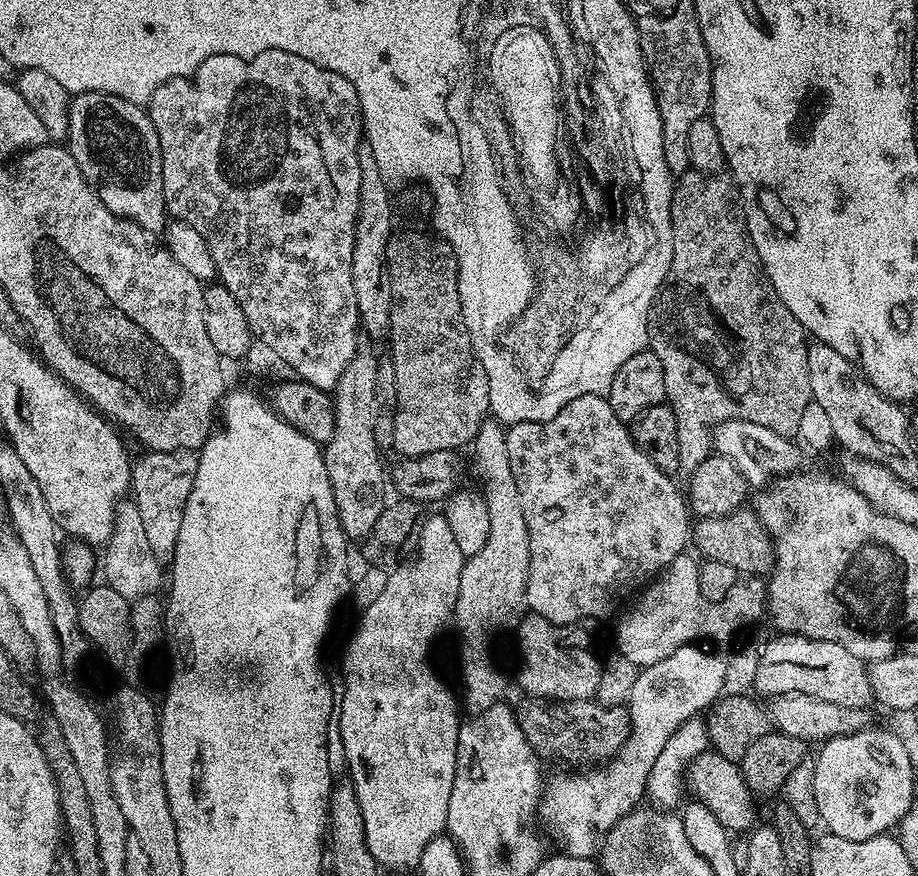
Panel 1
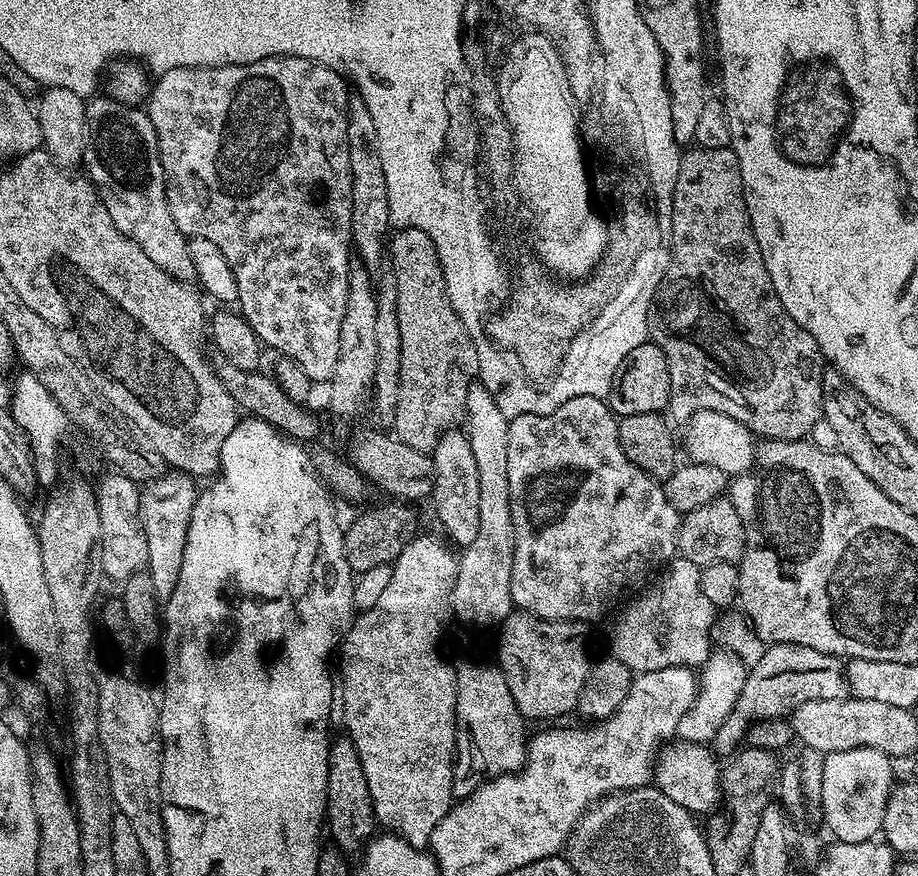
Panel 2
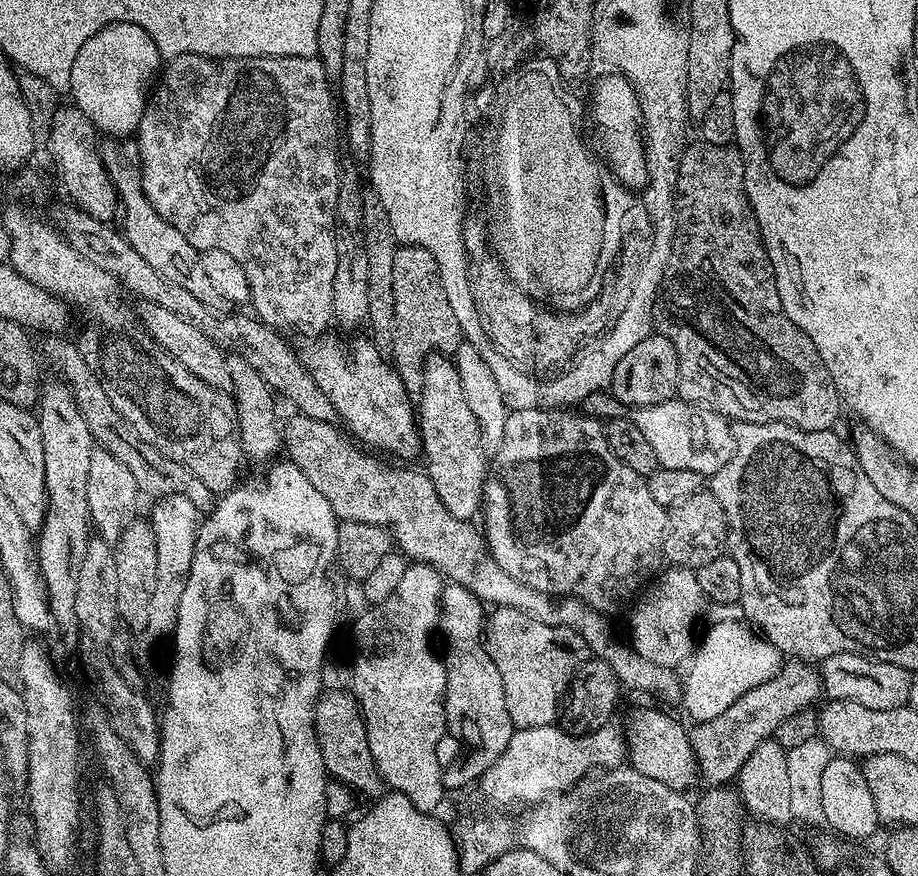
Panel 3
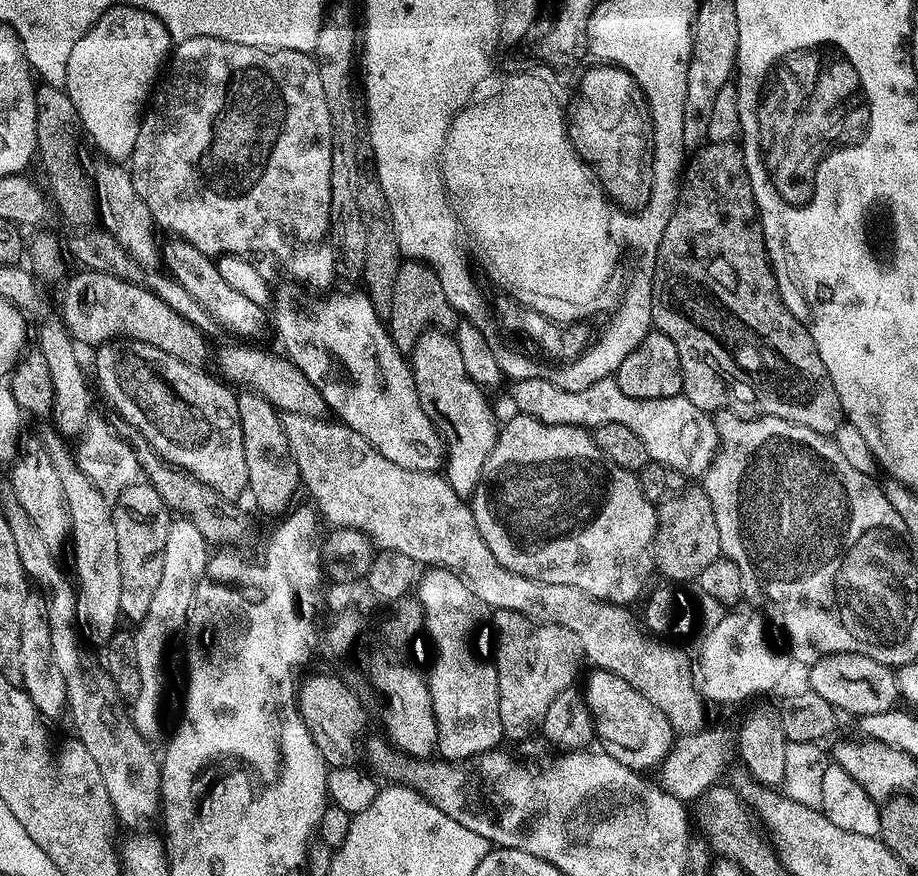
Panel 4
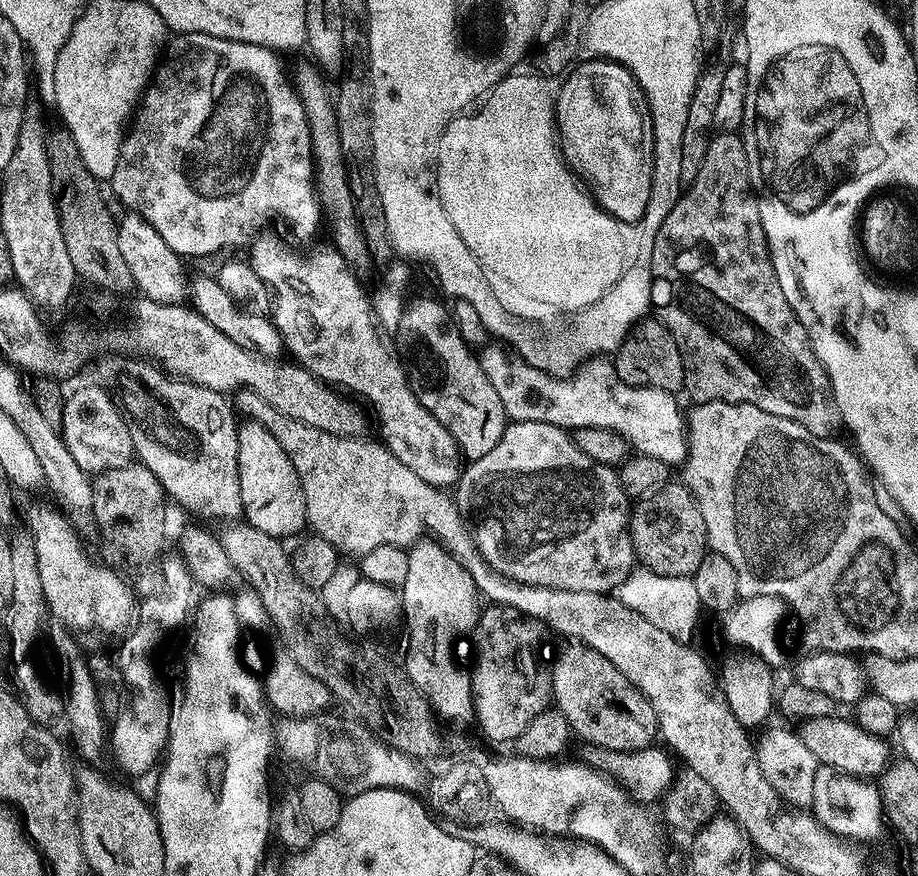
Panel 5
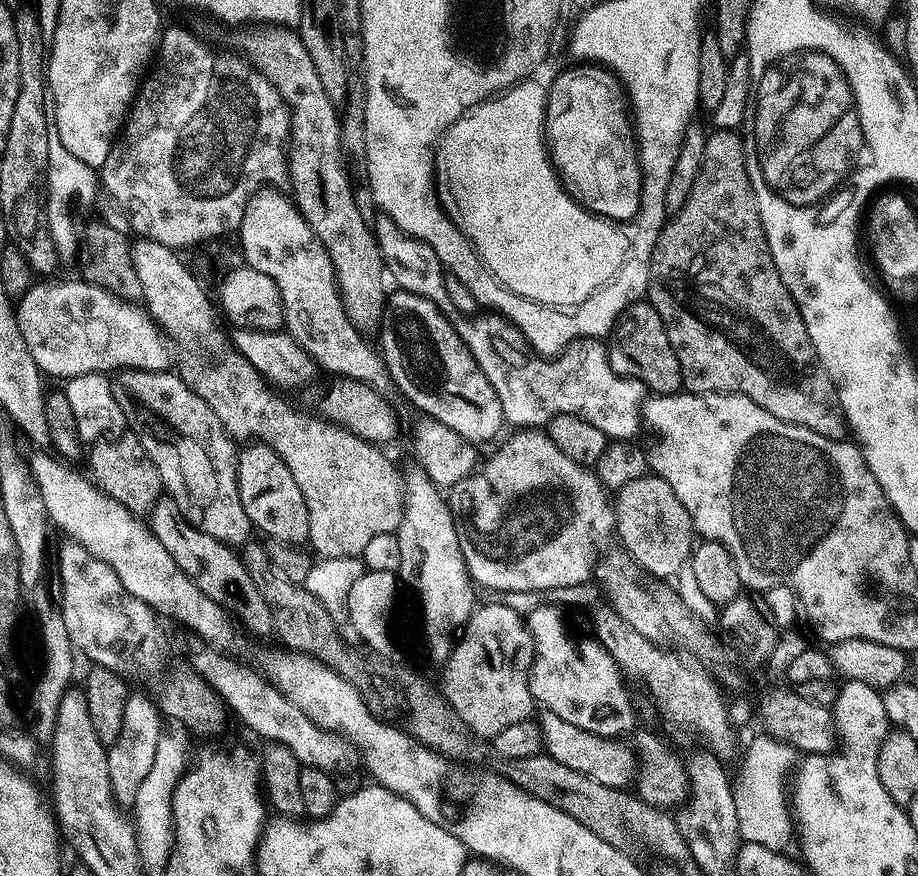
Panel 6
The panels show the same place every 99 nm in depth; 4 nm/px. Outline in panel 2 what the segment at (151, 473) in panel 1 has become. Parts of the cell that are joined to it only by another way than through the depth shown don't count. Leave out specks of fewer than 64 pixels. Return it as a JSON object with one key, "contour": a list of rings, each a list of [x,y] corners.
{"contour":[[[165,471],[163,476],[143,485],[140,493],[140,517],[146,534],[148,551],[148,577],[154,582],[157,601],[167,602],[178,586],[178,574],[182,571],[182,554],[186,554],[186,534],[190,526],[190,514],[196,505],[197,481],[187,472]]]}

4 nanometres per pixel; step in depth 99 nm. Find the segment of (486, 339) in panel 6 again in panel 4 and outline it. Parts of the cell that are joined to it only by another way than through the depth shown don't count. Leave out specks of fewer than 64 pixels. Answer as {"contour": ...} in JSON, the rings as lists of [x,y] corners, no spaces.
{"contour":[[[531,377],[529,380],[517,379],[516,385],[512,388],[512,400],[516,403],[515,411],[525,416],[533,416],[535,420],[541,420],[547,424],[574,424],[581,428],[593,429],[599,424],[606,422],[616,422],[626,426],[638,438],[642,438],[643,445],[646,446],[648,457],[653,463],[663,465],[669,471],[682,472],[701,477],[708,469],[719,447],[719,436],[716,432],[716,423],[713,417],[694,406],[687,396],[671,396],[660,399],[638,399],[624,394],[620,387],[616,385],[615,379],[605,378],[586,386],[586,390],[577,392],[567,392],[552,385],[548,380],[540,380],[538,377]]]}

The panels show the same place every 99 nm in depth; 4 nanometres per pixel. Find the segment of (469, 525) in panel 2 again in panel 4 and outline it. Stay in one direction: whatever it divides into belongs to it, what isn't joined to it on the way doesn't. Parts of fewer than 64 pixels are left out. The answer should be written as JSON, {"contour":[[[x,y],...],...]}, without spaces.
{"contour":[[[444,330],[421,333],[410,349],[410,367],[418,402],[440,433],[446,449],[446,479],[459,496],[471,497],[482,466],[496,445],[498,420],[484,397],[485,389],[476,384],[466,372],[455,335]]]}

